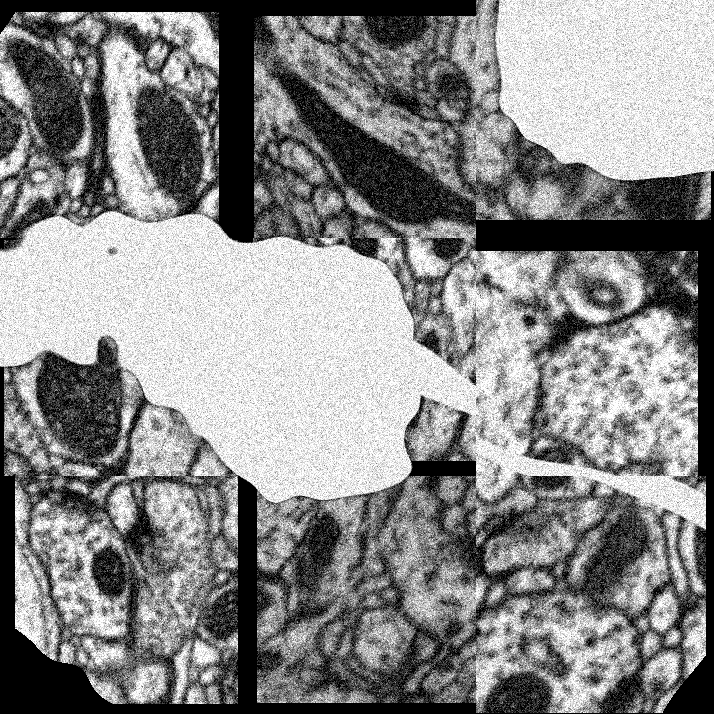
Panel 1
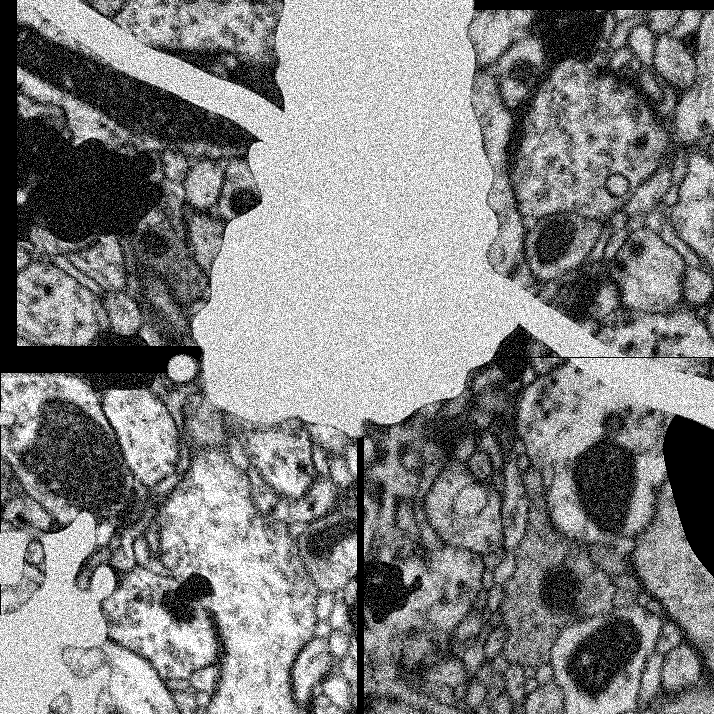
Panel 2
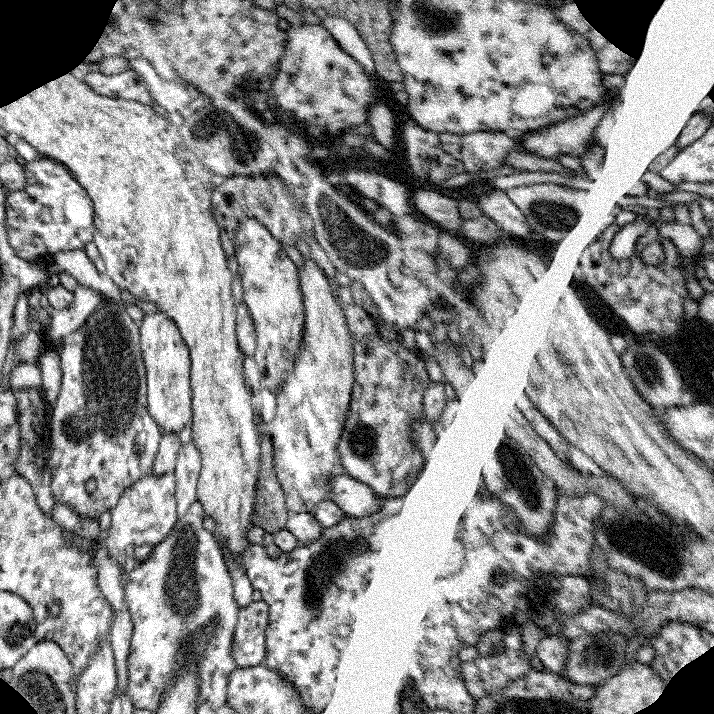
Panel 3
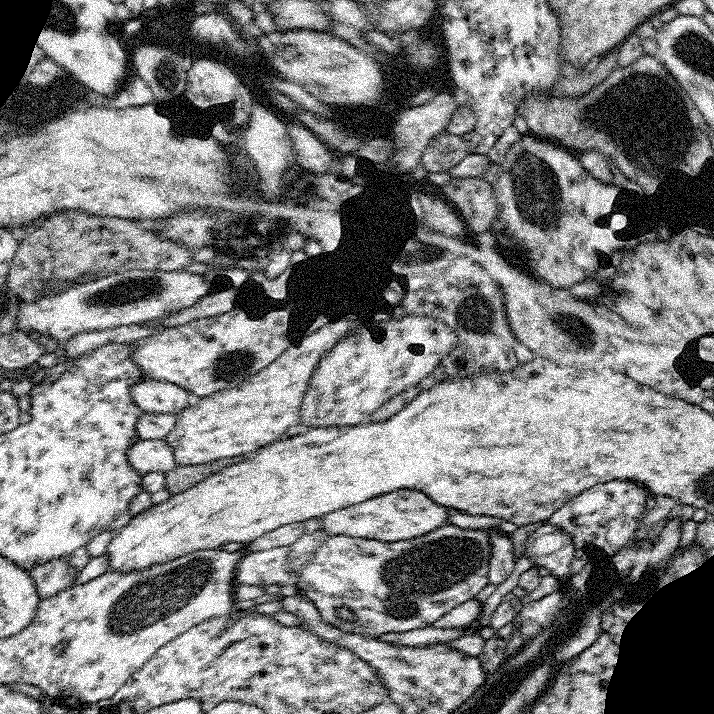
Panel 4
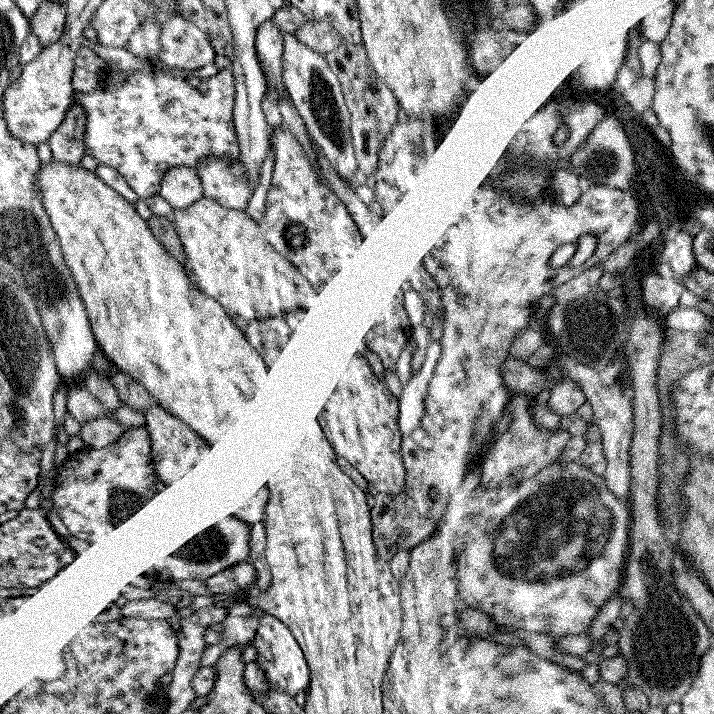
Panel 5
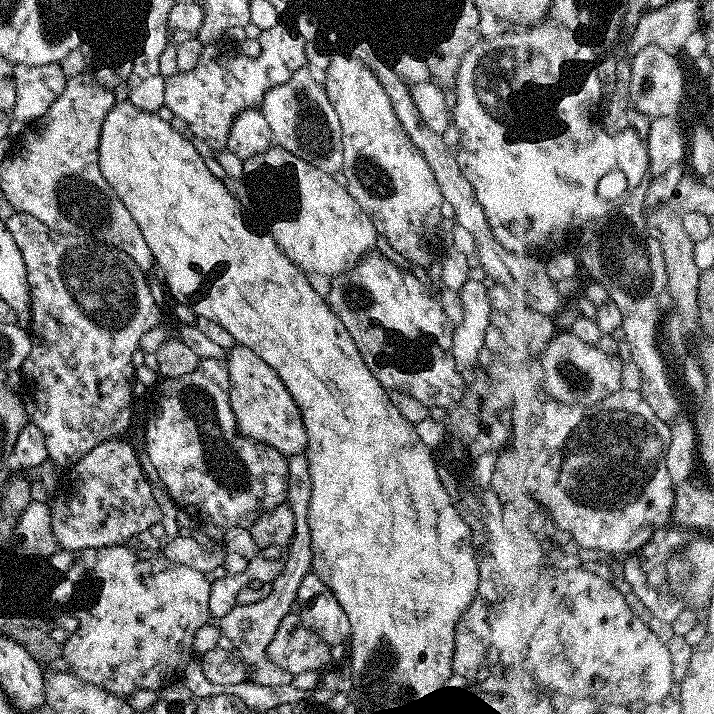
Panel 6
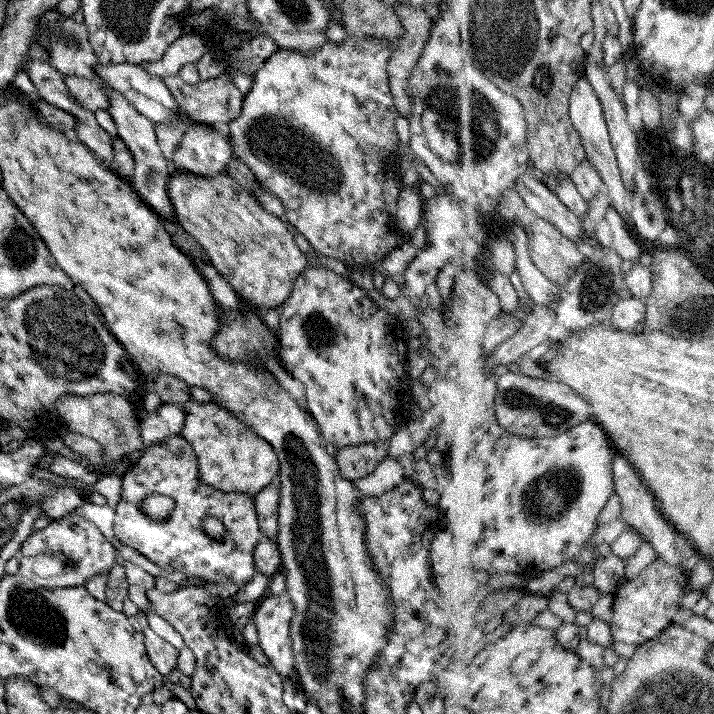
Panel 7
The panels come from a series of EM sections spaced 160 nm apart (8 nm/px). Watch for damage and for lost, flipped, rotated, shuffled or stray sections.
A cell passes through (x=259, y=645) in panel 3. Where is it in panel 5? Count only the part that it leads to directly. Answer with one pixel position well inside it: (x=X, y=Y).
(x=66, y=141)

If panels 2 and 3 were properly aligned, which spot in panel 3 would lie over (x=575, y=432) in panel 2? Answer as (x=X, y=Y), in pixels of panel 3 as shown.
(x=444, y=67)

